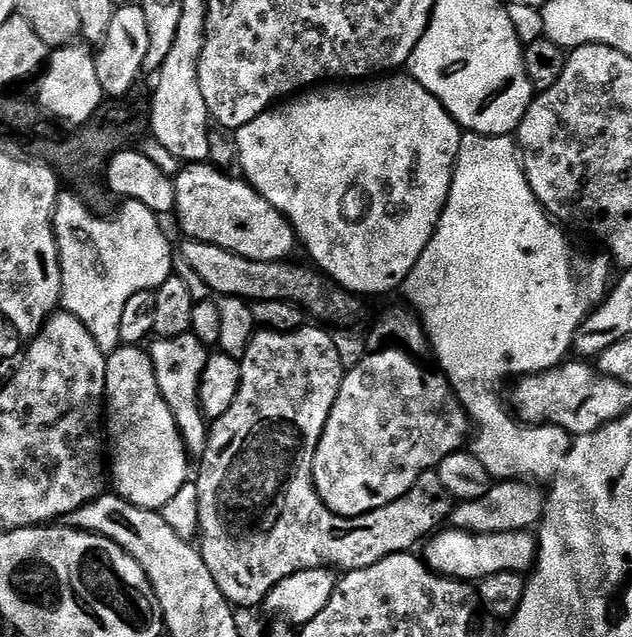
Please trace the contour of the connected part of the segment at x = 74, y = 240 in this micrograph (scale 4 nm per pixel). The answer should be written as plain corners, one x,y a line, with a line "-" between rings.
61,192
57,195
57,207
53,210
53,234
57,237
61,265
61,306
64,313
75,316
75,320
87,328
106,356
122,345
119,319
123,316
127,300
131,300
135,292
156,291
168,278
174,277
175,246
169,243
161,222
159,215
147,208
147,204
125,200
112,216
98,216
91,214
76,194

